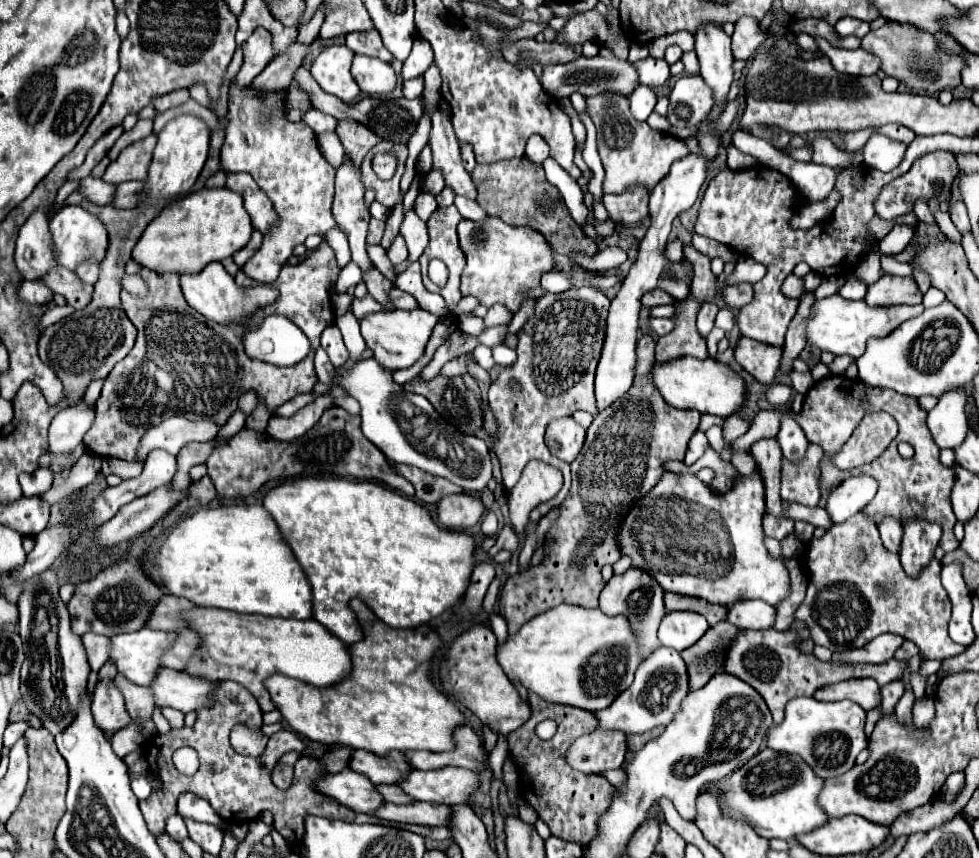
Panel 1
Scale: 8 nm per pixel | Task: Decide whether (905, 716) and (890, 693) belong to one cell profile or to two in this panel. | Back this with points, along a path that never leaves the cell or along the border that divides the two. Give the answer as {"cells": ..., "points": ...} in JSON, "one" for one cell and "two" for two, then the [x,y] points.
{"cells":"two","points":[[894,715],[896,704],[898,703],[898,700],[900,700],[900,698],[904,695],[905,691]]}

